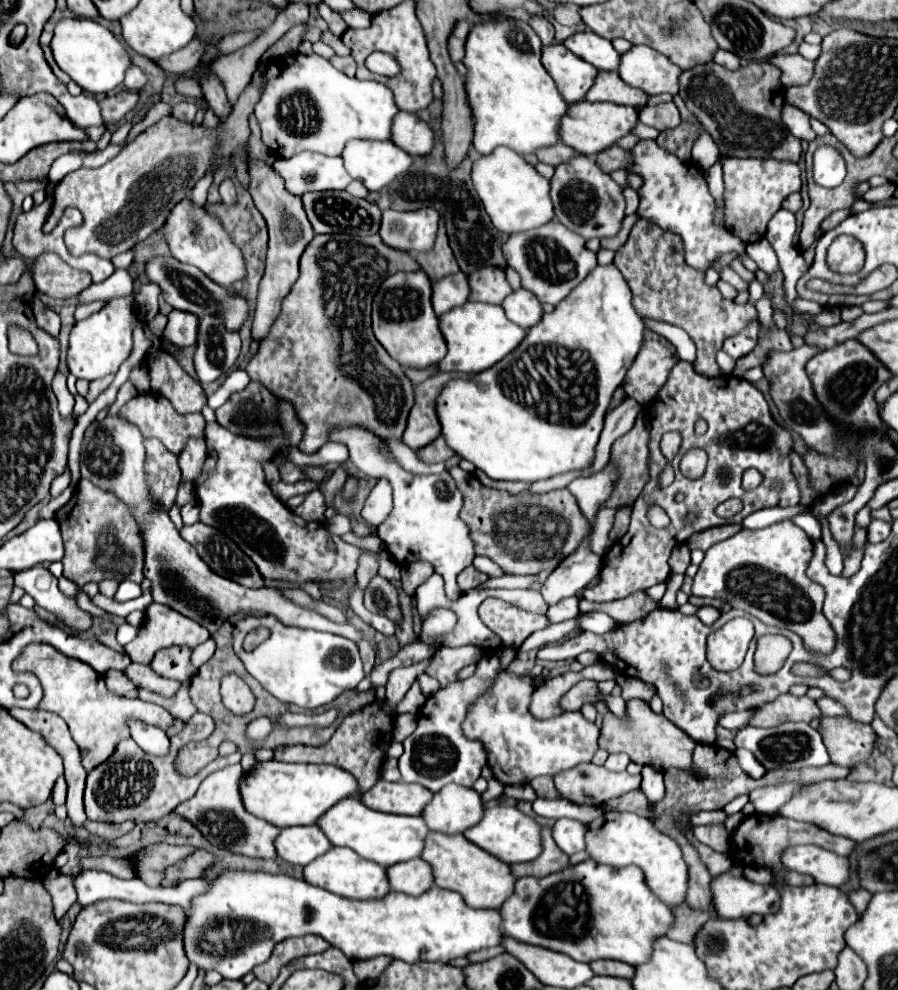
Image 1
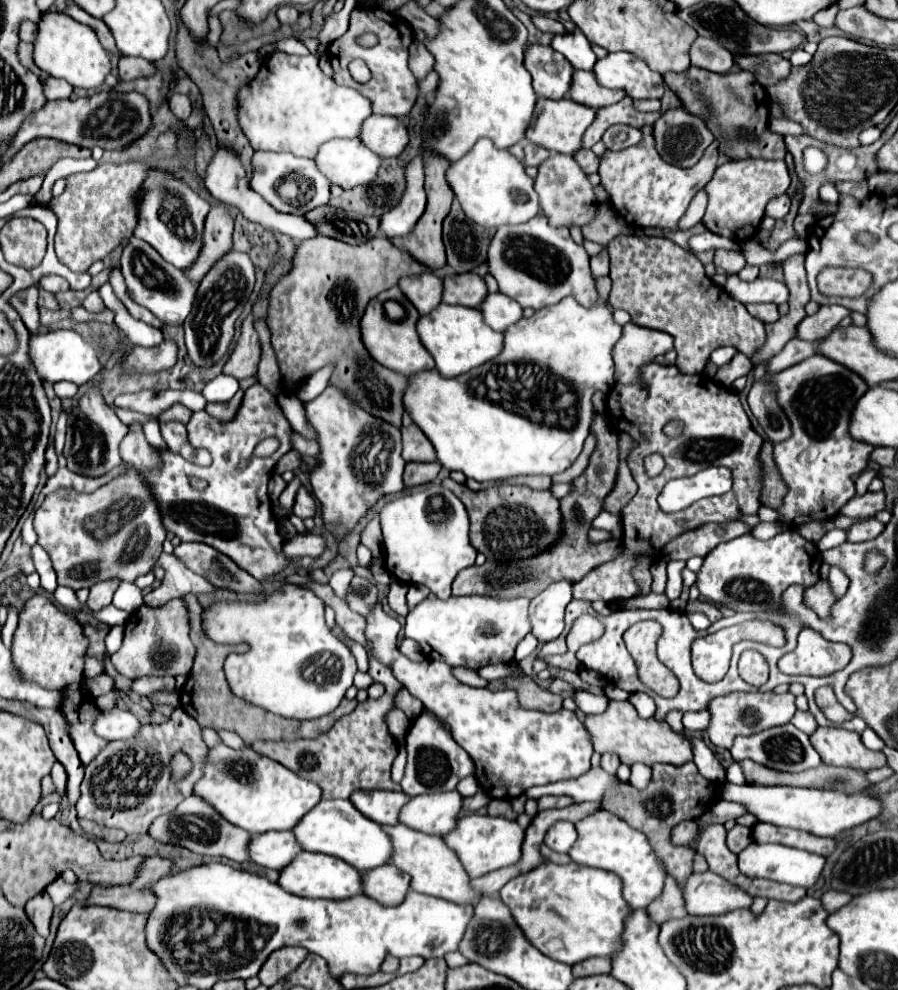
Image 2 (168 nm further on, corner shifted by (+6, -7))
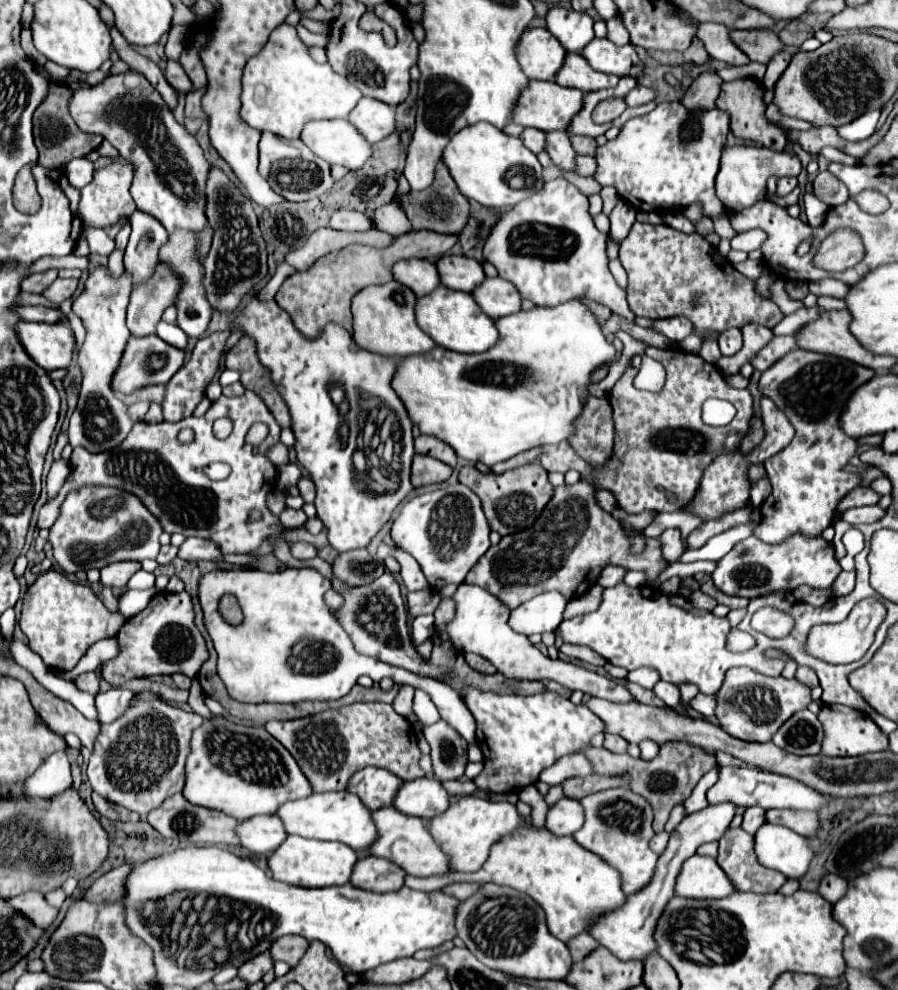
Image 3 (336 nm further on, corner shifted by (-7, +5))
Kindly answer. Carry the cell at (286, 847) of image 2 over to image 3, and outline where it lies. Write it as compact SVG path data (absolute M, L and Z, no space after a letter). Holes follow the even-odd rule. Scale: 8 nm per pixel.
M255 815L251 819L245 819L235 827L235 833L241 847L263 855L273 853L281 845L281 839L287 837L281 821L275 815Z

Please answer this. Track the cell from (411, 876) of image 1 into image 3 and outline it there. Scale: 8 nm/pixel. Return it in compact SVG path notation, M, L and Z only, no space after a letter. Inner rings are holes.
M361 855L353 867L351 885L357 889L373 893L389 893L403 887L405 871L397 869L387 859L377 859L373 855Z

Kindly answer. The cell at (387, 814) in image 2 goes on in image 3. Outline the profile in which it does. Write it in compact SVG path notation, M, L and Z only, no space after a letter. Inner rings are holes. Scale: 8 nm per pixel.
M365 767L363 771L357 771L353 779L349 779L345 791L355 793L367 809L375 811L381 807L389 807L393 803L393 795L397 793L399 781L401 779L397 779L389 771Z

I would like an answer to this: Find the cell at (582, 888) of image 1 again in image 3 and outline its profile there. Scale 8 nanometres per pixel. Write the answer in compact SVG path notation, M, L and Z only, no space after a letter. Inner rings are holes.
M533 825L517 827L513 833L505 835L505 839L493 843L485 867L481 867L477 873L441 873L425 879L409 875L405 877L405 885L417 891L437 891L449 883L459 881L505 883L517 891L527 893L545 909L549 931L561 941L569 941L571 937L583 933L587 919L615 911L625 903L621 877L617 871L613 871L613 867L577 845L573 837L557 837L549 829Z

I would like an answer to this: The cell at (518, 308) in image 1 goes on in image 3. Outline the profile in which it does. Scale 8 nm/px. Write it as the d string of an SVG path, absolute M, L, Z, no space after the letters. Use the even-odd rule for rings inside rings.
M499 277L485 279L481 287L473 289L471 295L481 311L491 319L499 319L521 309L521 297L517 295L517 289L509 281Z

